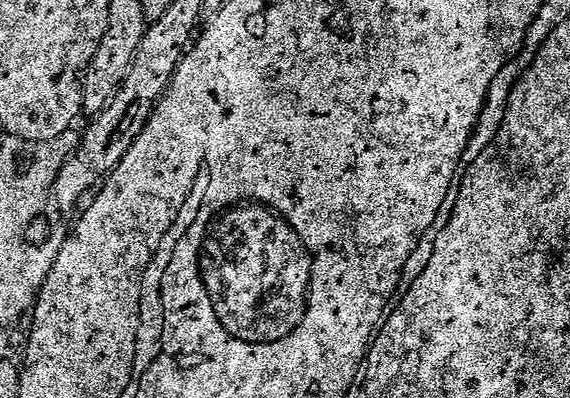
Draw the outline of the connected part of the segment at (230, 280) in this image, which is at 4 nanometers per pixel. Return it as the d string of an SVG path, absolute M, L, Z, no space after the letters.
M229 215L213 220L201 250L201 276L227 333L244 343L274 343L293 334L309 310L313 247L289 215Z

